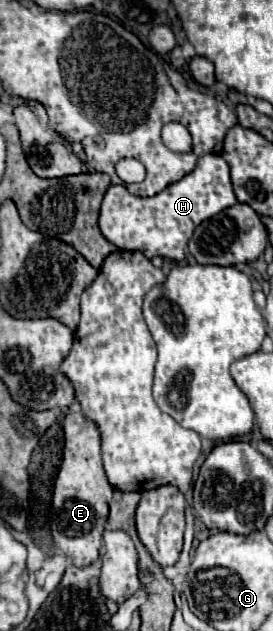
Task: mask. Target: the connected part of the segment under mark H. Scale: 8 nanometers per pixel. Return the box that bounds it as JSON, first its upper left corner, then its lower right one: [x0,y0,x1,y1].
[98,154,236,260]

